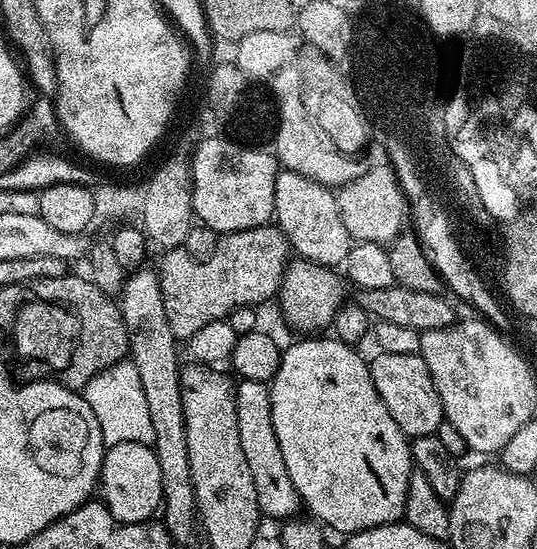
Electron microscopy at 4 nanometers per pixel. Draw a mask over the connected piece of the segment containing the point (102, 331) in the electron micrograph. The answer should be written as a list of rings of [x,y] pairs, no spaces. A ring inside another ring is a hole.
[[[42,277],[29,285],[29,293],[34,300],[53,301],[57,305],[63,305],[77,319],[79,342],[75,344],[71,362],[61,373],[62,384],[76,391],[82,390],[89,379],[93,379],[93,375],[105,371],[128,356],[127,333],[120,306],[112,296],[99,290],[92,280],[83,277]]]

